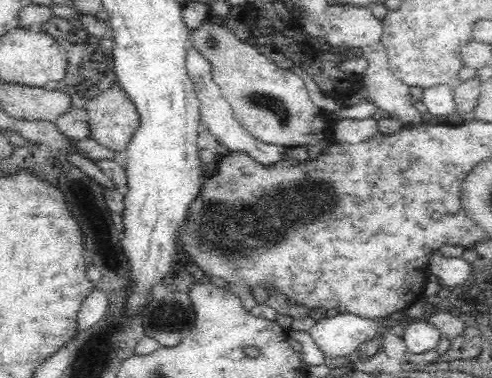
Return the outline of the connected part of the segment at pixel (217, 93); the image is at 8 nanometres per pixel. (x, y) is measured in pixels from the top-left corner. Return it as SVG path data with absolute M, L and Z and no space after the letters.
M188 46L186 50L186 71L191 84L195 89L196 101L202 127L206 127L213 134L213 139L226 146L230 152L242 152L251 157L253 161L261 166L273 166L285 160L285 149L283 146L271 146L255 140L234 117L230 104L223 98L219 85L213 80L209 62L199 54L193 47Z

